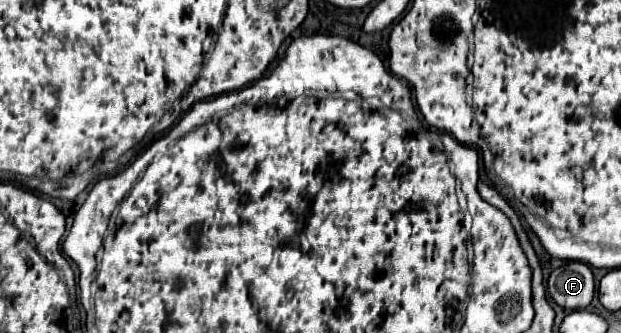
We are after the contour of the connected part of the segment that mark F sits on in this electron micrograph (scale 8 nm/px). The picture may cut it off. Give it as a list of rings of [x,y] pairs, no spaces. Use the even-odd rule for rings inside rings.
[[[568,262],[552,270],[548,278],[552,300],[566,310],[588,308],[594,298],[594,274],[582,262]]]

